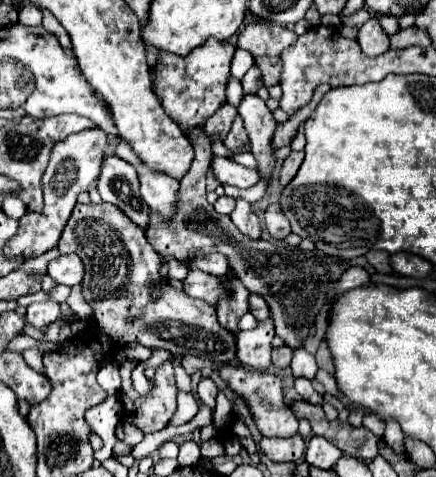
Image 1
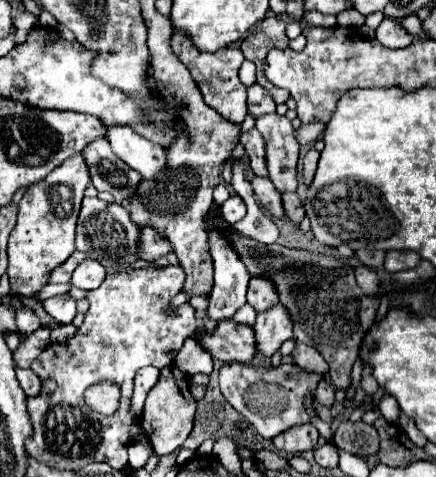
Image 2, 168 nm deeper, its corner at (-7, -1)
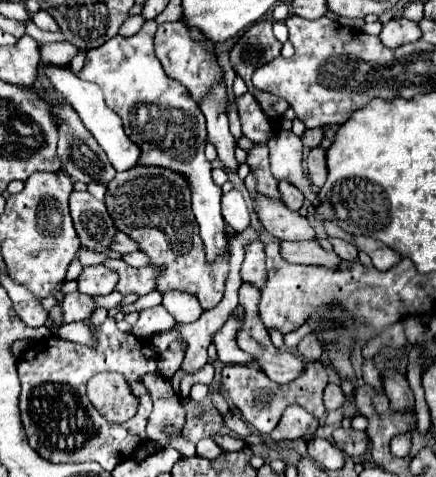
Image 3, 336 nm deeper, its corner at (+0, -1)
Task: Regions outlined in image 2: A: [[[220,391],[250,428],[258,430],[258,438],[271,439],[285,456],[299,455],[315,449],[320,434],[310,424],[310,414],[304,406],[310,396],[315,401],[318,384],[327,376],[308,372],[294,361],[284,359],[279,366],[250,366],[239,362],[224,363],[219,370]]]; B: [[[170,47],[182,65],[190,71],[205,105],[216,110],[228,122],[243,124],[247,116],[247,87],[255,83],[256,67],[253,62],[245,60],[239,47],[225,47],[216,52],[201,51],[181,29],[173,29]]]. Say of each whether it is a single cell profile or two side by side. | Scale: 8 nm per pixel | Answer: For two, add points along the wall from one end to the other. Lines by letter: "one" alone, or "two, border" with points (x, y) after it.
A: two, border (309, 422), (294, 425), (271, 439)
B: two, border (245, 60), (239, 68), (238, 76), (239, 80), (246, 87)

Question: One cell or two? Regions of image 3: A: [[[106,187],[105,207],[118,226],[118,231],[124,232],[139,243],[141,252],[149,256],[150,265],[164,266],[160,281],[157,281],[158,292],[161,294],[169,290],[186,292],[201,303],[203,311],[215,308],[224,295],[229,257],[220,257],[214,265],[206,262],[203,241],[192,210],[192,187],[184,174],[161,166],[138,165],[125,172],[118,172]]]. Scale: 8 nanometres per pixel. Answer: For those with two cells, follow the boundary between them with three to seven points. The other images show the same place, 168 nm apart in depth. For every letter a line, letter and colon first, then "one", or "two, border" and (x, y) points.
A: one

